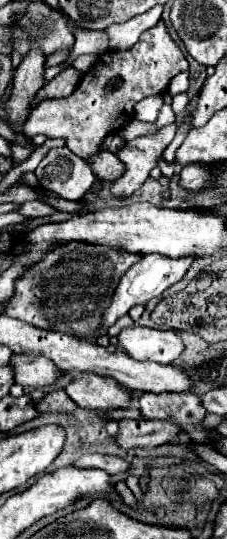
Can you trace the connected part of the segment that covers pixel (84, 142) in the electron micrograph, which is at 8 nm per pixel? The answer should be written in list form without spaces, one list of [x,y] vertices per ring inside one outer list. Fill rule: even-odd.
[[[163,20],[141,34],[137,44],[127,50],[109,50],[97,58],[97,62],[83,74],[77,90],[71,98],[43,100],[37,108],[29,112],[23,124],[25,136],[47,136],[63,138],[71,150],[81,158],[91,158],[101,152],[107,134],[117,132],[127,122],[135,118],[135,104],[147,96],[163,94],[175,74],[189,68],[187,58],[179,46],[169,36]]]

